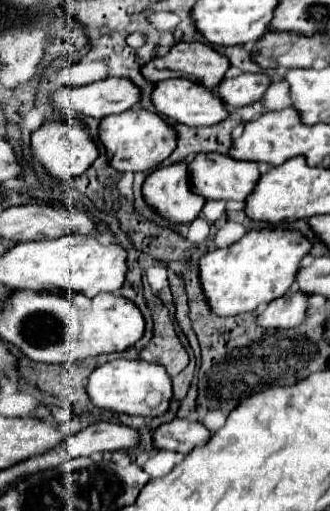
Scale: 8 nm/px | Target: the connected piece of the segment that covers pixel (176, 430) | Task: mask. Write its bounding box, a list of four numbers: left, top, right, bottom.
[153,419,211,455]

